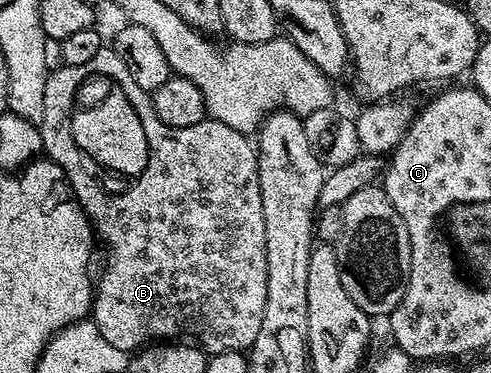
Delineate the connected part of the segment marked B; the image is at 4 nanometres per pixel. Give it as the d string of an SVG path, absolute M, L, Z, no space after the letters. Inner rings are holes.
M104 47L89 59L81 67L69 67L60 65L59 68L50 70L45 79L45 96L41 103L41 115L37 122L37 128L43 140L43 153L46 160L61 170L62 176L67 178L67 183L71 187L72 194L79 206L87 214L87 220L91 222L91 228L101 240L107 244L107 270L103 274L98 274L97 284L93 289L93 300L91 302L90 320L94 321L97 331L101 331L102 337L111 344L112 347L121 347L128 355L158 342L160 339L186 339L194 343L208 354L214 355L225 351L237 351L243 353L253 347L257 339L257 331L261 331L261 319L265 319L265 287L267 286L267 264L265 263L265 211L261 211L261 183L259 182L259 154L252 138L241 131L233 131L220 121L205 119L201 123L193 123L193 127L169 127L157 119L157 115L151 106L151 95L148 90L137 87L133 83L133 75L129 75L127 68L121 63L121 55L117 55L114 48ZM102 69L116 69L119 81L118 88L123 90L124 95L133 103L137 115L141 119L141 127L145 127L147 136L147 146L149 155L147 156L147 166L140 177L134 178L131 185L124 193L103 193L103 189L91 178L91 173L79 161L71 161L73 154L73 142L71 139L71 114L73 106L76 104L75 92L79 89L79 84L86 77L91 77L94 73L99 73Z

